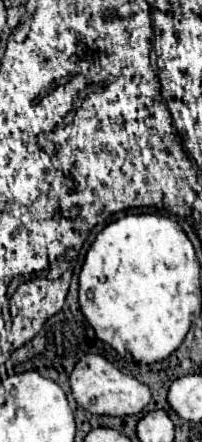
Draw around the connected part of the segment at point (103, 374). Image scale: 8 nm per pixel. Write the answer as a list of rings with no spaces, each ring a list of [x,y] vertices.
[[[84,355],[70,375],[70,385],[76,403],[94,415],[138,415],[152,401],[152,389],[146,383],[124,375],[102,355]]]

